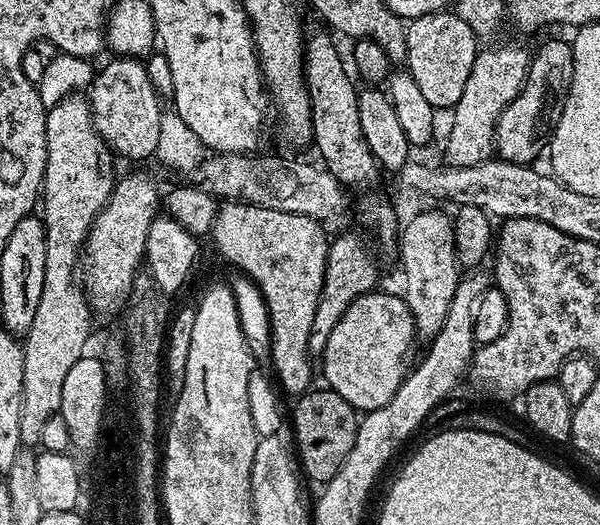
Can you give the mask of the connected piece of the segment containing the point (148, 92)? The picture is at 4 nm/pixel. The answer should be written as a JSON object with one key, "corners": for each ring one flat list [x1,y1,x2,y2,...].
{"corners":[[115,56,110,60,112,62,100,74,98,71,94,75,89,87,95,131,118,157,120,154,123,158,151,158,158,148,162,122,156,91,140,59]]}

